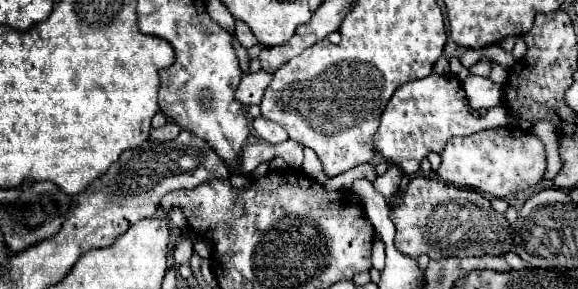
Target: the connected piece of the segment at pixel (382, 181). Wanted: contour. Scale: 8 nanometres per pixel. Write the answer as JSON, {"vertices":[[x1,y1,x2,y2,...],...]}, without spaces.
{"vertices":[[389,165,387,173,385,173,385,175,379,175,379,177,373,181,373,187,375,187,377,191,381,191,381,195,383,195,385,199,389,199,389,195,393,195,393,193,399,189,401,177,403,177,403,171,401,171,399,167]]}

